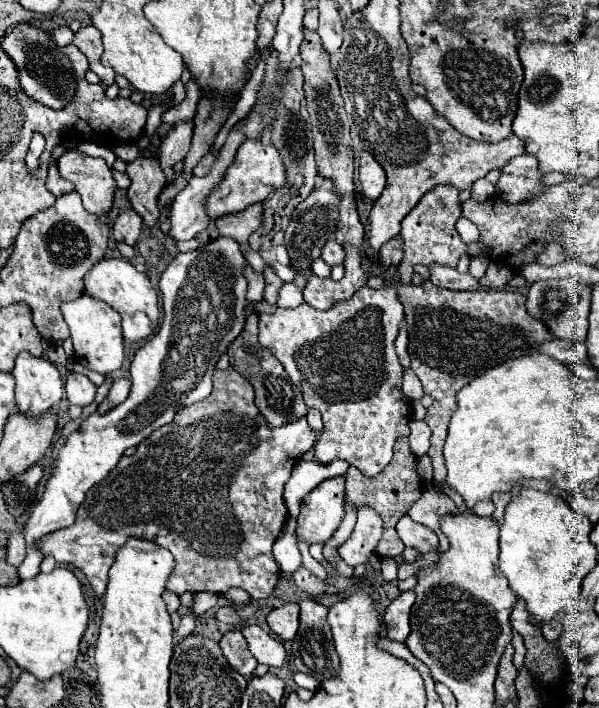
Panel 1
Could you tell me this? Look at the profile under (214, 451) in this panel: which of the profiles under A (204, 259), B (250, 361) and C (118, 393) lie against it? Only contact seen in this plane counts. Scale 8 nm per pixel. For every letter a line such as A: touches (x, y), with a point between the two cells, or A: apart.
A: touches (77, 508)
B: touches (256, 405)
C: apart

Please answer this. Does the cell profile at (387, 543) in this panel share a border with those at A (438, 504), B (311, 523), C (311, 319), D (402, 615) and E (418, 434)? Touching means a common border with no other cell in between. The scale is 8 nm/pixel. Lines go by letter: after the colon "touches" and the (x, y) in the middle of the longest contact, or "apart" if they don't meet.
A: touches (415, 500)
B: touches (344, 490)
C: touches (385, 466)
D: apart
E: touches (409, 448)

